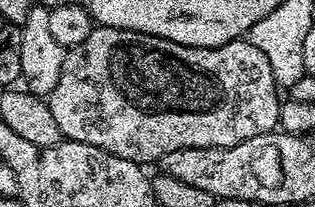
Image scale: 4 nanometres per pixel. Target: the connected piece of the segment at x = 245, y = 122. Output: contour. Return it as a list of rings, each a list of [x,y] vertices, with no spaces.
[[[103,25],[94,27],[91,35],[83,39],[83,43],[75,43],[75,47],[66,49],[63,71],[59,71],[59,83],[55,83],[55,91],[49,93],[47,100],[51,107],[51,115],[55,115],[55,123],[59,123],[59,131],[64,140],[87,143],[91,147],[99,147],[128,161],[146,163],[145,161],[156,162],[171,151],[199,147],[235,147],[235,143],[243,143],[243,139],[274,132],[278,128],[277,120],[282,102],[277,93],[279,94],[279,86],[275,75],[271,75],[271,63],[267,63],[267,55],[263,55],[263,51],[259,51],[259,47],[252,45],[248,39],[228,41],[219,47],[187,47],[171,39]]]

